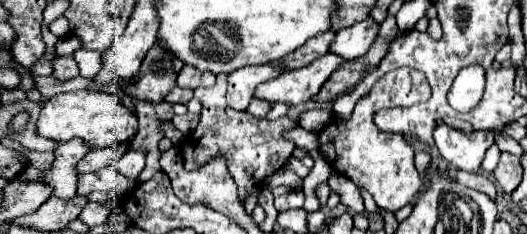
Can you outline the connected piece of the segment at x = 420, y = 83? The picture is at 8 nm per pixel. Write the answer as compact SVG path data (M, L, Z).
M400 67L384 75L375 87L371 89L369 97L363 97L355 109L349 121L331 119L321 131L319 131L319 151L323 159L339 173L347 175L357 187L371 193L377 207L395 213L403 205L407 205L423 187L423 179L419 177L415 165L413 165L413 147L403 135L393 135L385 131L377 131L373 123L373 113L381 109L391 107L407 107L413 103L428 101L431 97L431 88L422 71Z

